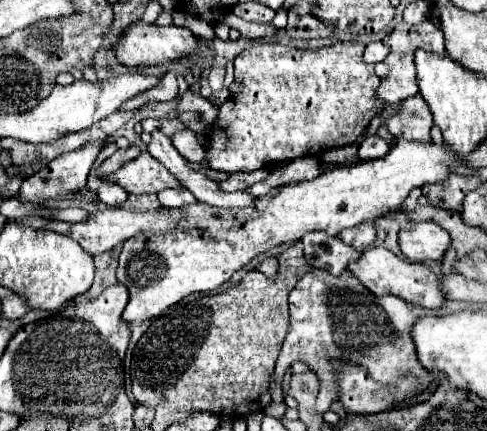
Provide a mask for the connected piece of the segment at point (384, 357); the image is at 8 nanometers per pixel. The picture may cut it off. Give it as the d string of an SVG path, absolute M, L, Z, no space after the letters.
M311 268L289 294L289 316L291 328L277 358L275 384L271 388L275 402L283 400L283 396L279 396L281 380L289 366L297 360L305 362L321 380L317 414L327 412L331 402L337 400L337 382L333 380L331 362L363 366L373 376L373 380L387 386L397 384L401 378L413 376L421 384L419 390L427 390L435 380L443 376L441 372L429 372L417 358L415 344L411 340L411 328L417 320L417 314L411 310L411 306L397 296L371 294L349 270L345 270L341 276L331 276L325 270Z

